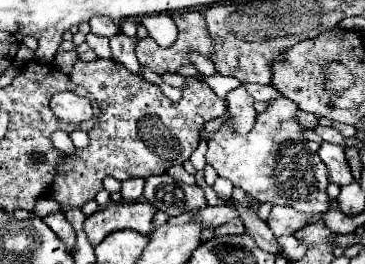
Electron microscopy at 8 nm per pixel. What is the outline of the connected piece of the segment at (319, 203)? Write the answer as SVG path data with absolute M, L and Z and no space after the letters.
M281 96L271 102L267 112L257 116L255 126L245 136L237 136L225 122L207 142L205 160L219 176L229 178L233 186L245 190L259 204L269 202L271 206L291 206L303 214L323 214L331 206L331 198L327 196L327 166L317 156L319 144L303 140L303 128L297 124L295 114L297 104Z

